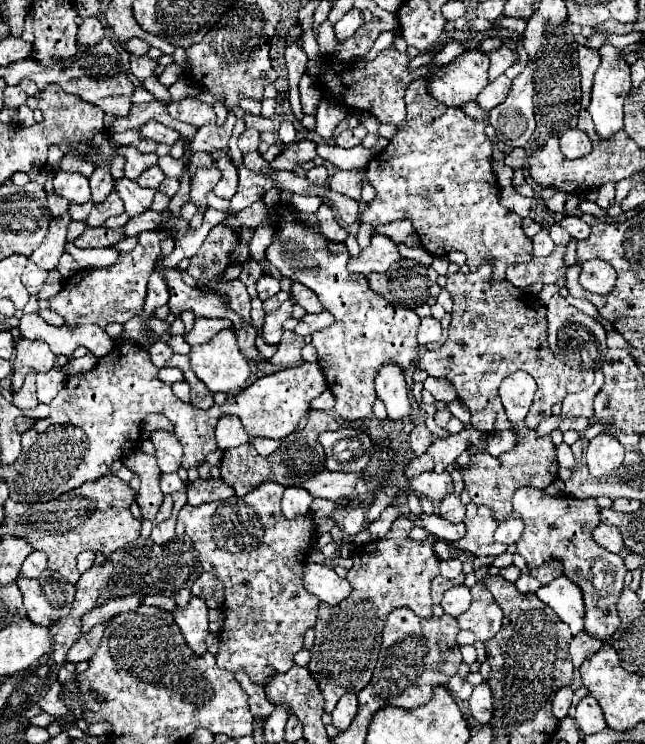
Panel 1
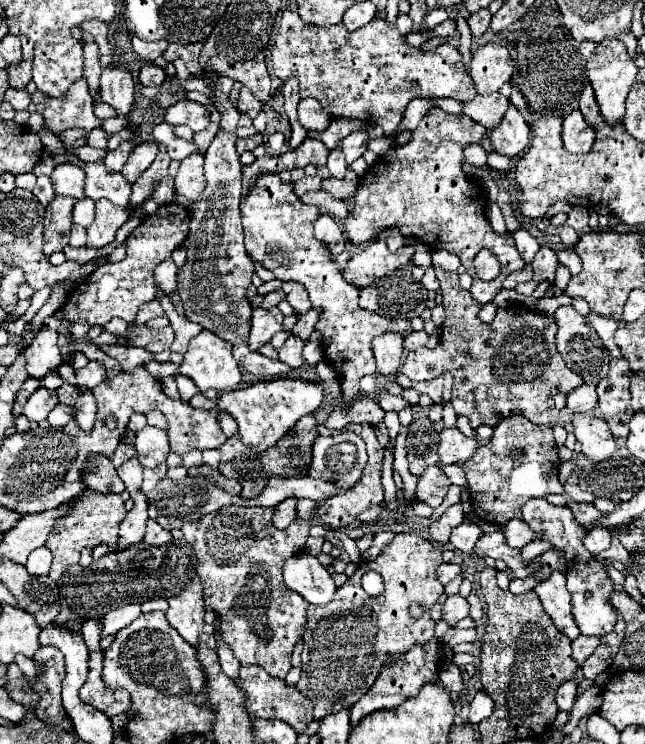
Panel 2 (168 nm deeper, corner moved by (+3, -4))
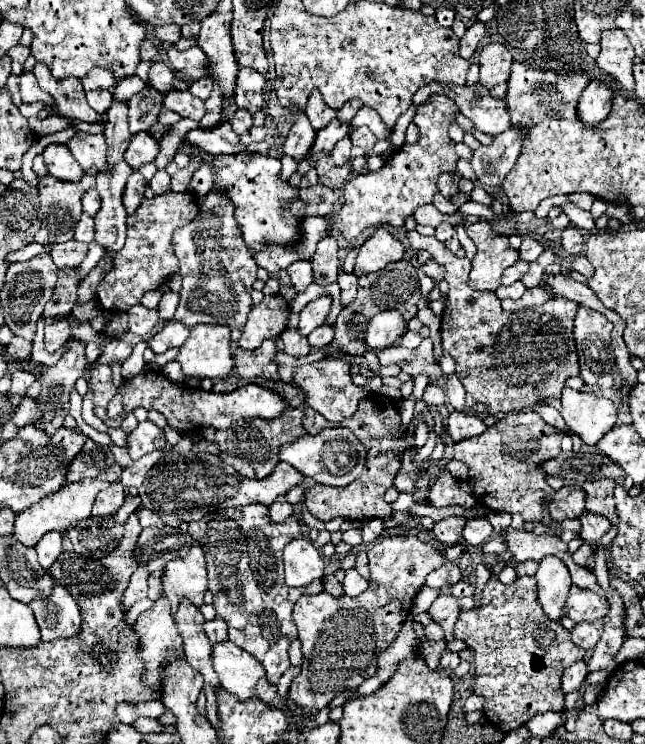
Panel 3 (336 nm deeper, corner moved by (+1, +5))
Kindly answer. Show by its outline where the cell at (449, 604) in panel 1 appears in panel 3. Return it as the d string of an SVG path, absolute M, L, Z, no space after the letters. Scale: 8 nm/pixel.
M447 594L447 596L439 596L433 606L429 608L429 614L433 616L433 620L437 624L441 624L441 628L445 630L447 636L453 636L453 624L457 622L457 616L459 616L461 608L457 604L457 598Z

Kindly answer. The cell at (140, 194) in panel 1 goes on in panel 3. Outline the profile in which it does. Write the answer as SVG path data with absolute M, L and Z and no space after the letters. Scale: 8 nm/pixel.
M79 132L67 142L67 148L85 172L91 168L97 168L97 172L107 172L107 142L103 134Z

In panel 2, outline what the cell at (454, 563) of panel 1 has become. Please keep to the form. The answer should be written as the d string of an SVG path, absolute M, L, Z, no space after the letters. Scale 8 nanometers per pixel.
M443 563L439 569L437 569L437 579L447 585L449 581L453 581L457 575L461 573L461 567L459 565L451 565L451 563Z

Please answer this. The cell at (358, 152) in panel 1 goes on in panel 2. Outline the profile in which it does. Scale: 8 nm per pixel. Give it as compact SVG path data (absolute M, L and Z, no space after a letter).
M333 149L329 153L329 161L327 161L327 169L333 177L337 179L343 179L345 177L345 171L347 171L347 163L345 163L345 157L343 157L343 151L341 149Z

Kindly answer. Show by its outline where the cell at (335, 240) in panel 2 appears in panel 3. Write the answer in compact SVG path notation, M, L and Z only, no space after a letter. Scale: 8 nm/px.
M327 234L319 244L317 252L311 260L313 264L313 280L321 286L327 286L337 280L339 272L339 246L331 234Z

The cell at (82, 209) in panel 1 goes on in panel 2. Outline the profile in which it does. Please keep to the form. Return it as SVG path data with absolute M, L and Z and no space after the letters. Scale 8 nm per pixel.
M87 197L79 199L73 209L73 223L89 227L93 223L93 219L95 219L95 201L91 201Z

